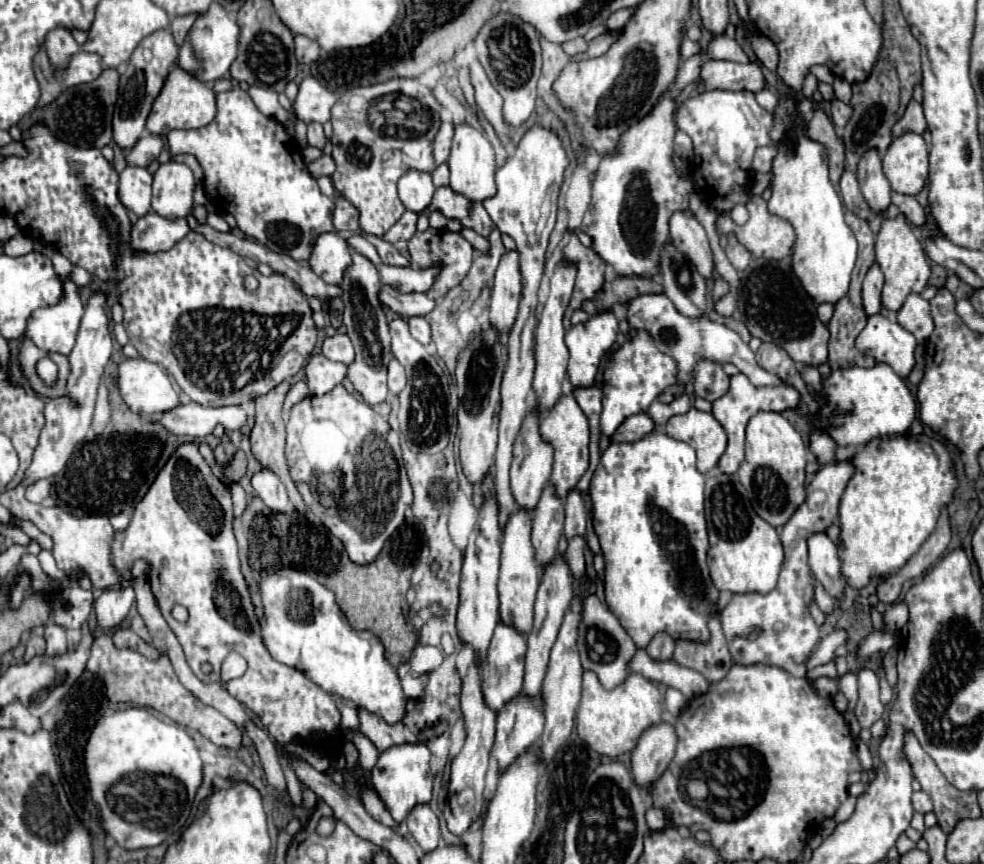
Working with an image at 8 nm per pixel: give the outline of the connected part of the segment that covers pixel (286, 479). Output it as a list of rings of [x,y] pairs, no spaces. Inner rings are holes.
[[[285,380],[285,382],[281,382],[279,386],[275,386],[269,394],[259,396],[259,398],[255,400],[257,414],[255,414],[255,428],[253,428],[253,432],[251,432],[251,450],[253,450],[253,456],[255,456],[267,470],[271,470],[271,472],[275,472],[275,474],[279,476],[279,480],[281,480],[281,482],[285,484],[285,488],[287,488],[289,500],[293,502],[295,510],[305,516],[305,502],[303,502],[301,494],[297,492],[297,488],[295,488],[295,484],[293,484],[293,480],[291,480],[291,476],[289,476],[287,462],[285,462],[285,422],[283,422],[283,412],[281,412],[281,408],[283,408],[283,400],[285,400],[285,394],[289,392],[289,388],[291,388],[291,384],[289,384],[289,380]]]

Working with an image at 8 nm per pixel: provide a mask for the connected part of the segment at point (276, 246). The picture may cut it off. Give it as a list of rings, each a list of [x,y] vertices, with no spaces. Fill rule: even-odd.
[[[235,84],[235,90],[217,94],[217,116],[211,124],[199,130],[171,130],[167,144],[173,154],[193,154],[205,172],[205,192],[213,208],[219,212],[231,212],[237,218],[237,226],[247,236],[269,246],[273,252],[283,252],[295,260],[309,260],[315,238],[323,232],[333,230],[333,208],[335,202],[321,194],[315,178],[305,170],[303,156],[285,132],[285,128],[263,116],[253,104],[251,96]]]

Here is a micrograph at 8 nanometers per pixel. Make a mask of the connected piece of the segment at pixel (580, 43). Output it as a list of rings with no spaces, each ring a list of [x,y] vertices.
[[[577,38],[577,40],[569,40],[569,42],[565,42],[563,44],[563,48],[571,54],[571,56],[575,56],[575,54],[579,54],[579,52],[585,52],[587,50],[587,40],[585,38]]]

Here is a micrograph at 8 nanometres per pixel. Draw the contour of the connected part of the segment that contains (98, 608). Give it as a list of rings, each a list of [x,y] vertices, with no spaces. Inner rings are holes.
[[[131,586],[105,590],[95,600],[95,612],[97,612],[99,626],[117,628],[125,620],[133,602],[135,602],[135,592]]]

